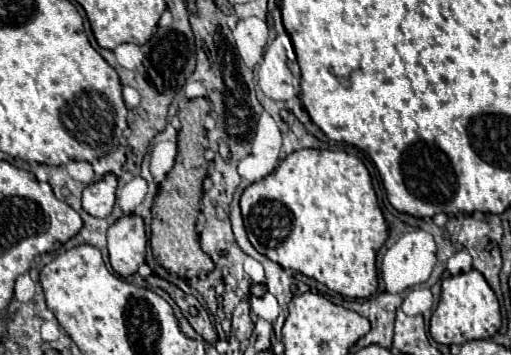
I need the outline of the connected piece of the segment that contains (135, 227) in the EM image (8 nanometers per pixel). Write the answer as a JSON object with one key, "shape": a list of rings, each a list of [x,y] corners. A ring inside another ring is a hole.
{"shape":[[[121,215],[107,229],[107,247],[109,263],[117,275],[129,277],[137,273],[137,267],[145,263],[147,235],[143,217],[139,215]]]}

